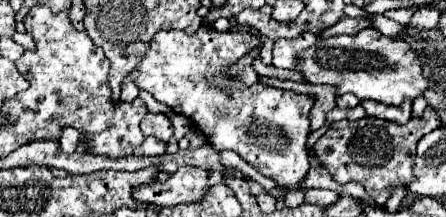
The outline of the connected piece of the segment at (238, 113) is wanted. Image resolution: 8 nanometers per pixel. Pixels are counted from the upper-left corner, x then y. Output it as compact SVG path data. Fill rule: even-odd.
M202 26L196 34L190 36L178 30L162 30L150 40L148 50L136 68L138 78L134 80L134 84L140 90L150 92L158 102L170 106L176 114L184 114L186 118L190 118L216 150L234 150L262 176L278 182L278 186L284 186L286 190L300 190L310 168L306 138L310 132L308 114L314 106L314 98L290 90L270 88L262 82L256 82L252 88L244 88L244 84L232 84L232 88L224 88L224 92L220 92L220 88L212 88L212 84L220 84L220 80L226 80L224 72L230 64L234 64L254 48L260 48L260 38L248 32L216 32L208 26Z

